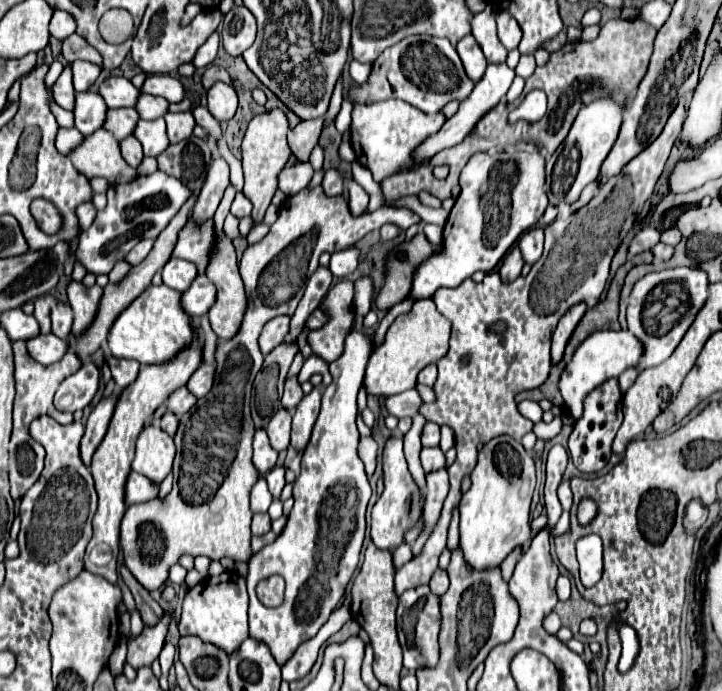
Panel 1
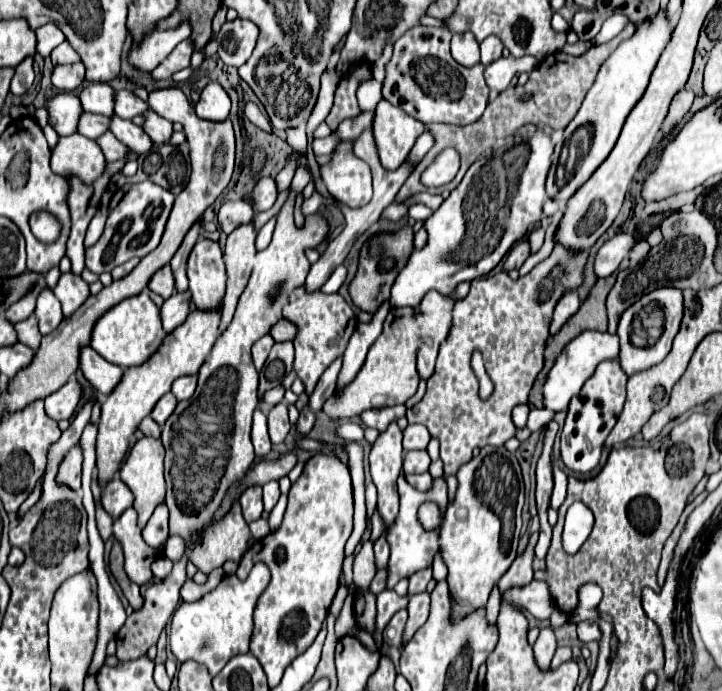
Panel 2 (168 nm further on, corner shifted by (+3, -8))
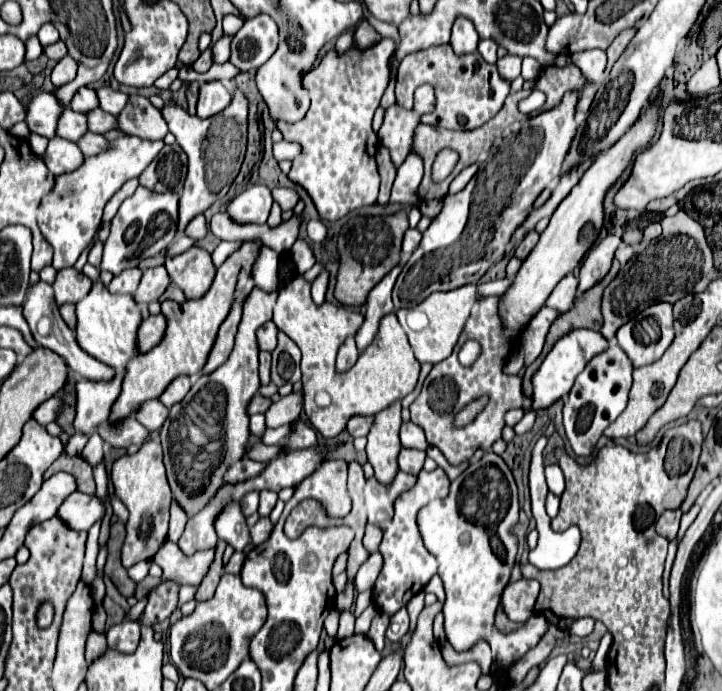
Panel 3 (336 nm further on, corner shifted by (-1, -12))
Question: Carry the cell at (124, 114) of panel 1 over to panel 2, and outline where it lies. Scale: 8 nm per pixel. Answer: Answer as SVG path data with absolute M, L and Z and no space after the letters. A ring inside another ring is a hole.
M84 112L84 116L80 116L80 120L78 120L78 130L76 132L82 134L82 136L86 136L86 138L96 140L102 132L108 130L108 122L110 122L108 116Z

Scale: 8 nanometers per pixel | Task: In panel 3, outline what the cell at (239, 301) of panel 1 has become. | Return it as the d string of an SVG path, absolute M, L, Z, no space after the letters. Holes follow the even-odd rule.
M192 246L180 256L168 258L164 266L172 284L182 288L186 298L202 298L210 290L216 276L216 266L210 252L198 246Z

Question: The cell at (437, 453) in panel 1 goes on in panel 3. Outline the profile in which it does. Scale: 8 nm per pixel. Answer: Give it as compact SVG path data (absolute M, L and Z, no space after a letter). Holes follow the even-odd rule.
M402 448L402 450L400 450L400 456L398 456L398 466L400 466L402 472L416 474L416 472L422 470L424 460L426 460L426 452L422 452L422 450L406 450L406 448Z

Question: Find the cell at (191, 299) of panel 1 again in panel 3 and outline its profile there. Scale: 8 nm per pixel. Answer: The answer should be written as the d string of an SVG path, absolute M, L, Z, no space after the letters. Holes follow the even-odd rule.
M160 312L158 316L146 316L144 324L140 324L140 354L148 352L150 348L154 348L156 344L160 344L160 340L166 334L166 316Z

